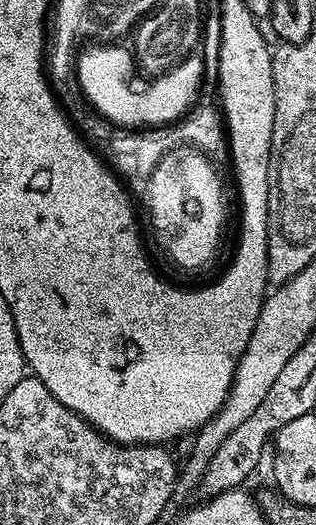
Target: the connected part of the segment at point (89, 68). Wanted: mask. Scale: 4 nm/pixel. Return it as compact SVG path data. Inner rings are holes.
M104 43L102 46L93 46L78 57L78 75L80 89L83 91L88 103L104 120L112 120L115 126L123 130L139 130L144 126L167 126L178 121L198 101L203 87L203 57L192 54L183 59L175 68L163 75L154 77L148 88L134 88L131 85L131 71L136 71L137 64L133 59L130 47L122 48L122 43Z

